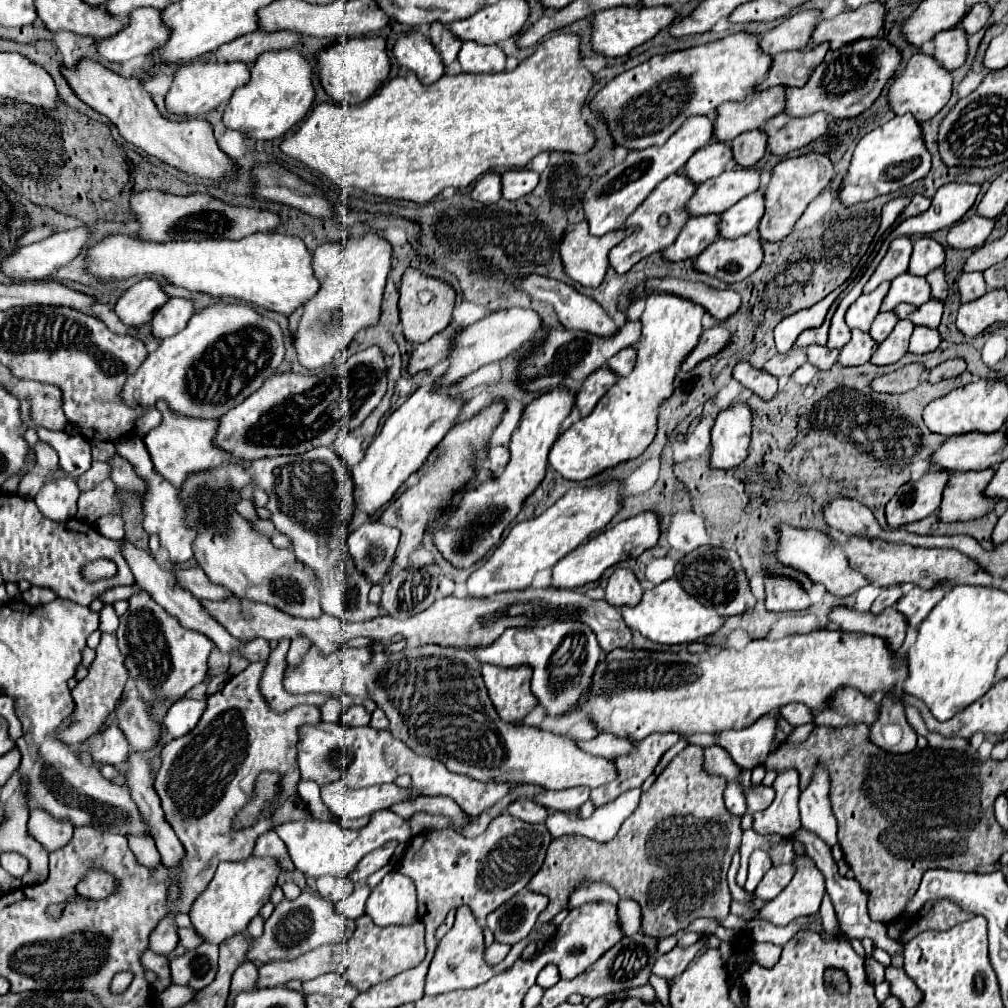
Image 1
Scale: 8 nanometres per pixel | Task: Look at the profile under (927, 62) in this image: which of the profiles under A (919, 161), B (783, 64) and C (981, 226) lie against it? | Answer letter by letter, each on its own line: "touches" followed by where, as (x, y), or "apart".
A: touches (910, 113)
B: apart
C: apart

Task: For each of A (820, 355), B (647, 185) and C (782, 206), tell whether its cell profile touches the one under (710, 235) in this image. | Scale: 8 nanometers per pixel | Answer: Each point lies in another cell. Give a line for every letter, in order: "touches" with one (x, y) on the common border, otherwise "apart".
A: apart
B: apart
C: apart

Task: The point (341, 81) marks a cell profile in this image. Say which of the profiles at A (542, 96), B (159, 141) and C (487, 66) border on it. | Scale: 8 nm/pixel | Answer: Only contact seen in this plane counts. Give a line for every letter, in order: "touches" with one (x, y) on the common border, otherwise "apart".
A: touches (361, 101)
B: apart
C: apart

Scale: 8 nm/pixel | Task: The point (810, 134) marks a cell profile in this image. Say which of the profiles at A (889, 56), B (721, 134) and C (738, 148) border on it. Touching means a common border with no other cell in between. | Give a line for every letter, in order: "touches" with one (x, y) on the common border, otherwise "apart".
A: touches (807, 115)
B: touches (770, 118)
C: touches (766, 137)

